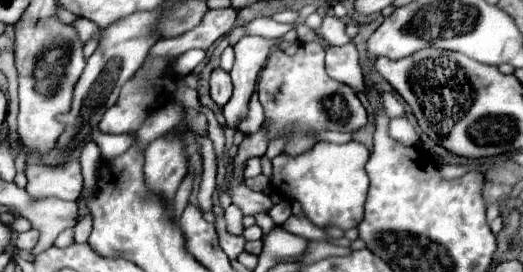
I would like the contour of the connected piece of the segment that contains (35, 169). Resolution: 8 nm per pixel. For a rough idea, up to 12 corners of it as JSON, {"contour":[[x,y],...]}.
{"contour":[[80,162],[26,164],[33,198],[78,200]]}

